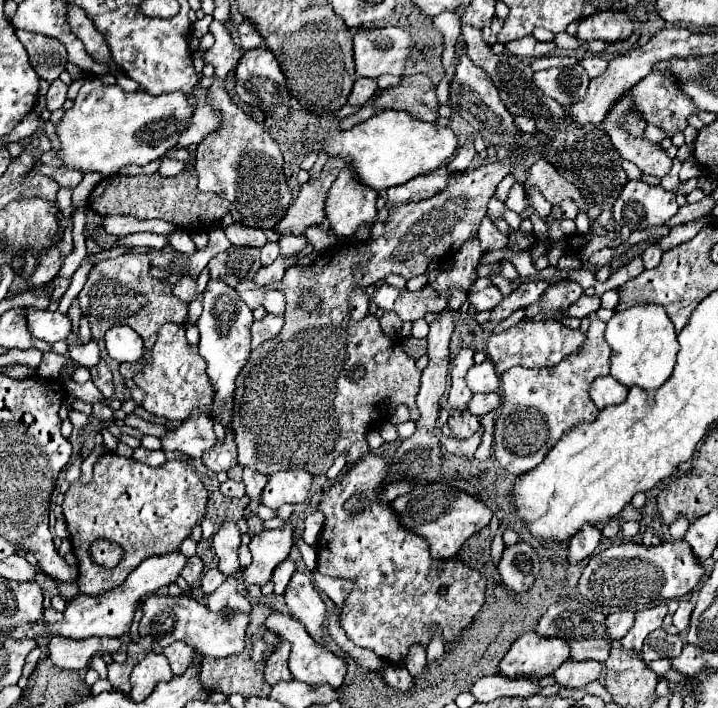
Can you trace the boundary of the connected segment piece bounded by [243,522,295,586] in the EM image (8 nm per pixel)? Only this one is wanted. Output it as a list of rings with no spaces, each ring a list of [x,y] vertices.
[[[285,522],[281,528],[261,530],[251,538],[249,550],[253,554],[253,562],[243,572],[245,586],[251,586],[251,584],[261,586],[267,580],[271,580],[275,566],[289,556],[289,550],[295,542],[293,530],[295,530],[295,524]]]

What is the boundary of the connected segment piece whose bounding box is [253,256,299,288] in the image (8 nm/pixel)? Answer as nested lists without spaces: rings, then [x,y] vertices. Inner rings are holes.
[[[279,256],[273,264],[261,268],[261,270],[253,276],[253,282],[255,282],[257,286],[269,288],[269,286],[281,282],[281,278],[283,278],[283,265],[294,265],[298,260],[297,258],[287,259],[283,256]]]

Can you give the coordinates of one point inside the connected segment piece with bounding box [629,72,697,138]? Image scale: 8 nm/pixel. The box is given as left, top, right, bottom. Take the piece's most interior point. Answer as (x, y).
(656, 98)

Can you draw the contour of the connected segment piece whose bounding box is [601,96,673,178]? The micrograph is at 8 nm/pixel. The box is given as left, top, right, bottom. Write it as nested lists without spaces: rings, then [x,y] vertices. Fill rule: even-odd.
[[[623,96],[617,106],[613,106],[613,112],[609,112],[609,118],[605,118],[605,122],[601,124],[601,128],[609,134],[611,142],[625,160],[637,164],[645,174],[663,178],[671,170],[673,162],[659,144],[651,144],[639,138],[645,126],[647,124],[643,124],[641,118],[633,114],[627,96]]]

